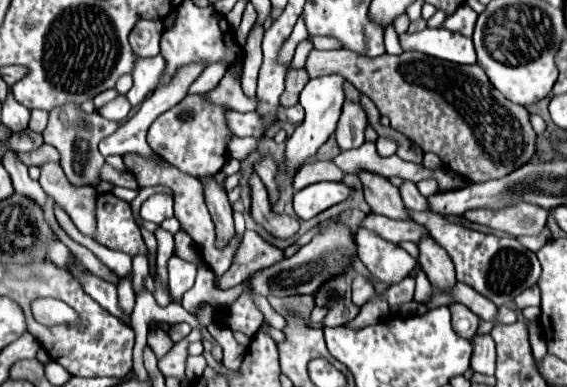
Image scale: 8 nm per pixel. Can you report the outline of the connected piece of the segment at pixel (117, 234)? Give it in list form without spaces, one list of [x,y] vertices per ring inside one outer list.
[[[99,193],[95,203],[95,219],[97,229],[93,239],[97,243],[113,251],[123,251],[131,257],[145,255],[149,259],[147,247],[133,219],[129,203],[115,197],[113,193]]]

